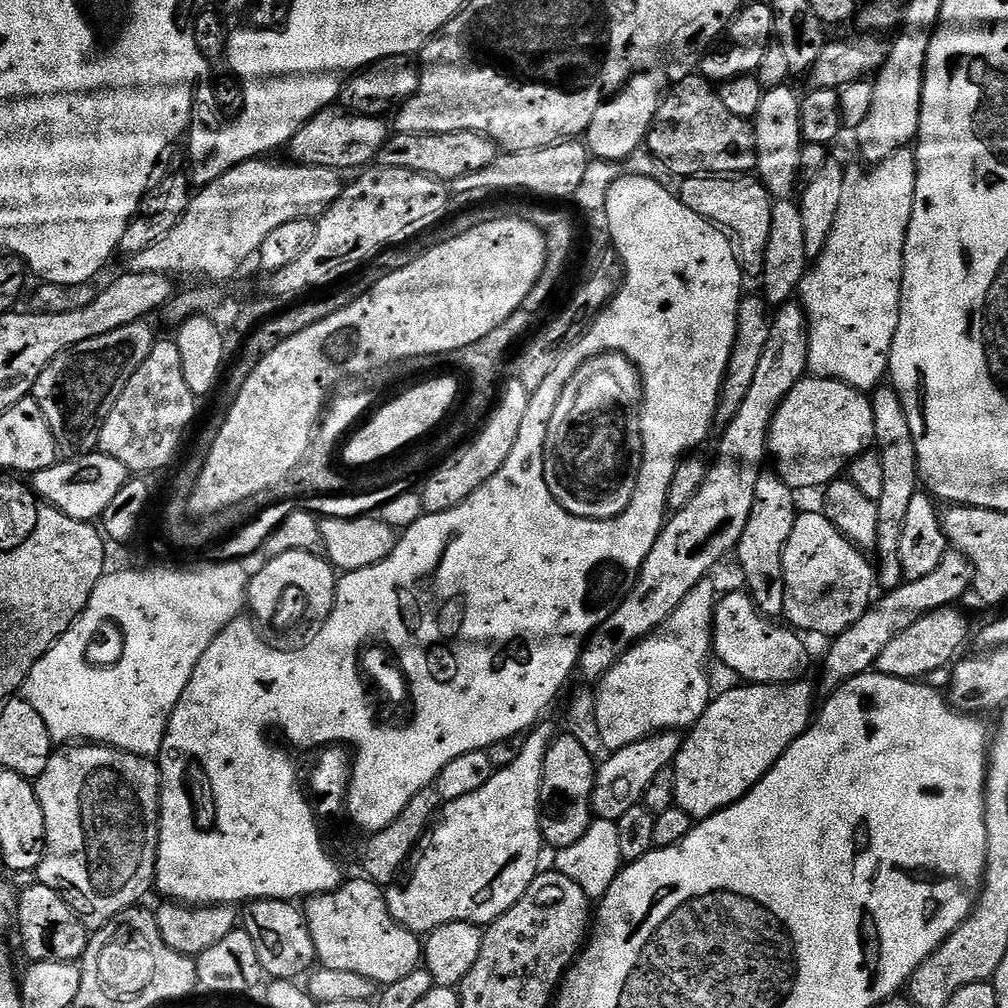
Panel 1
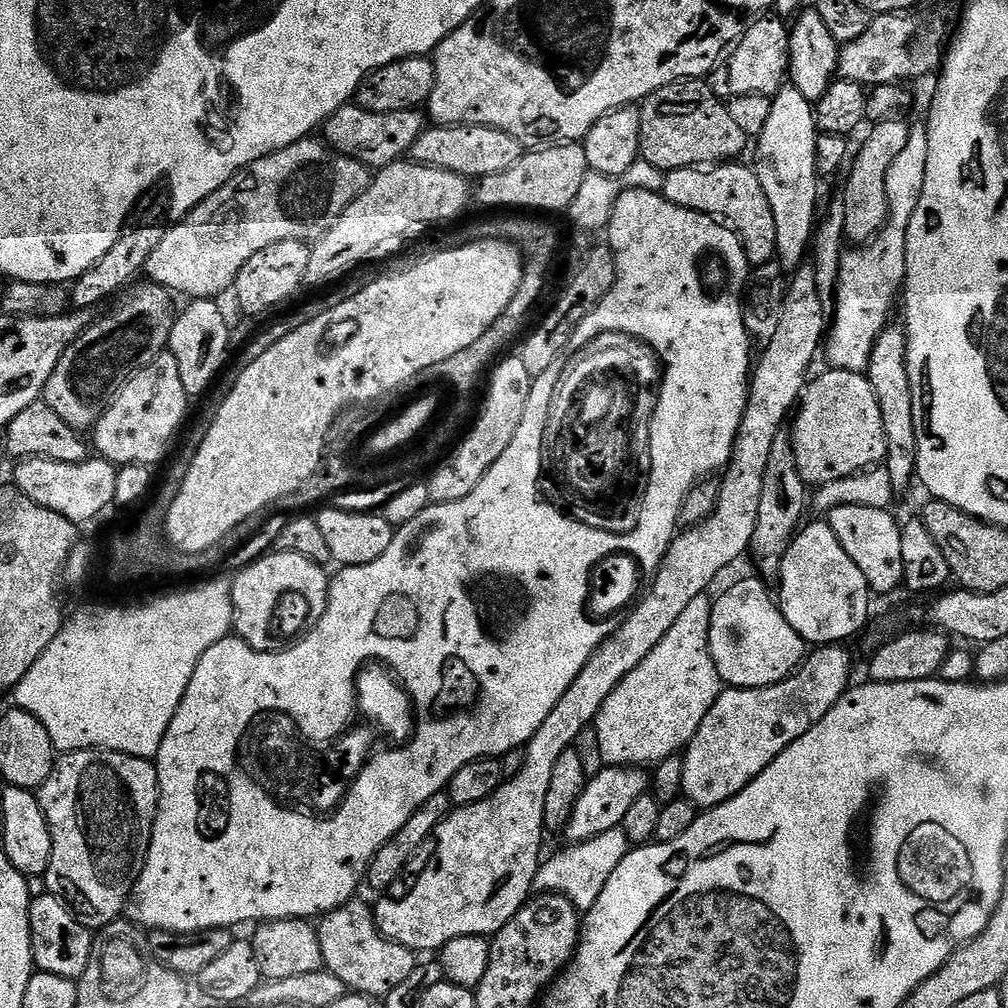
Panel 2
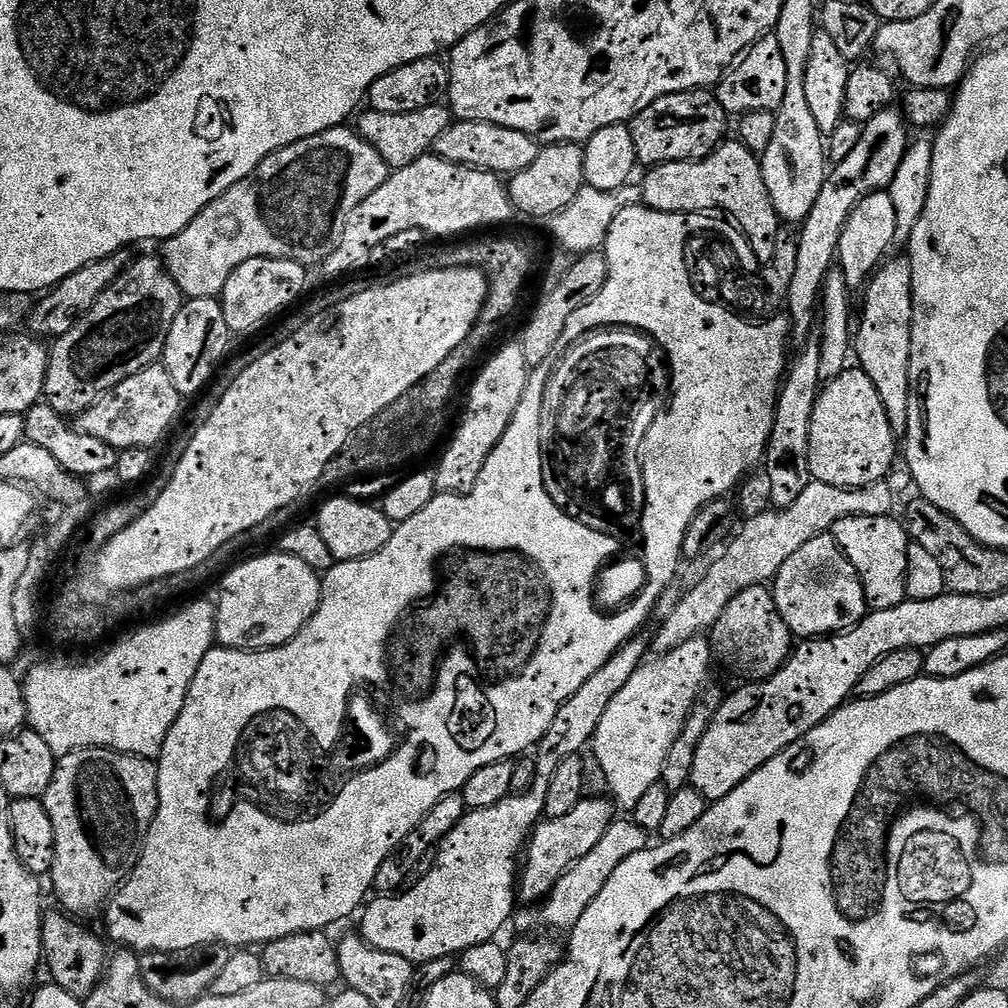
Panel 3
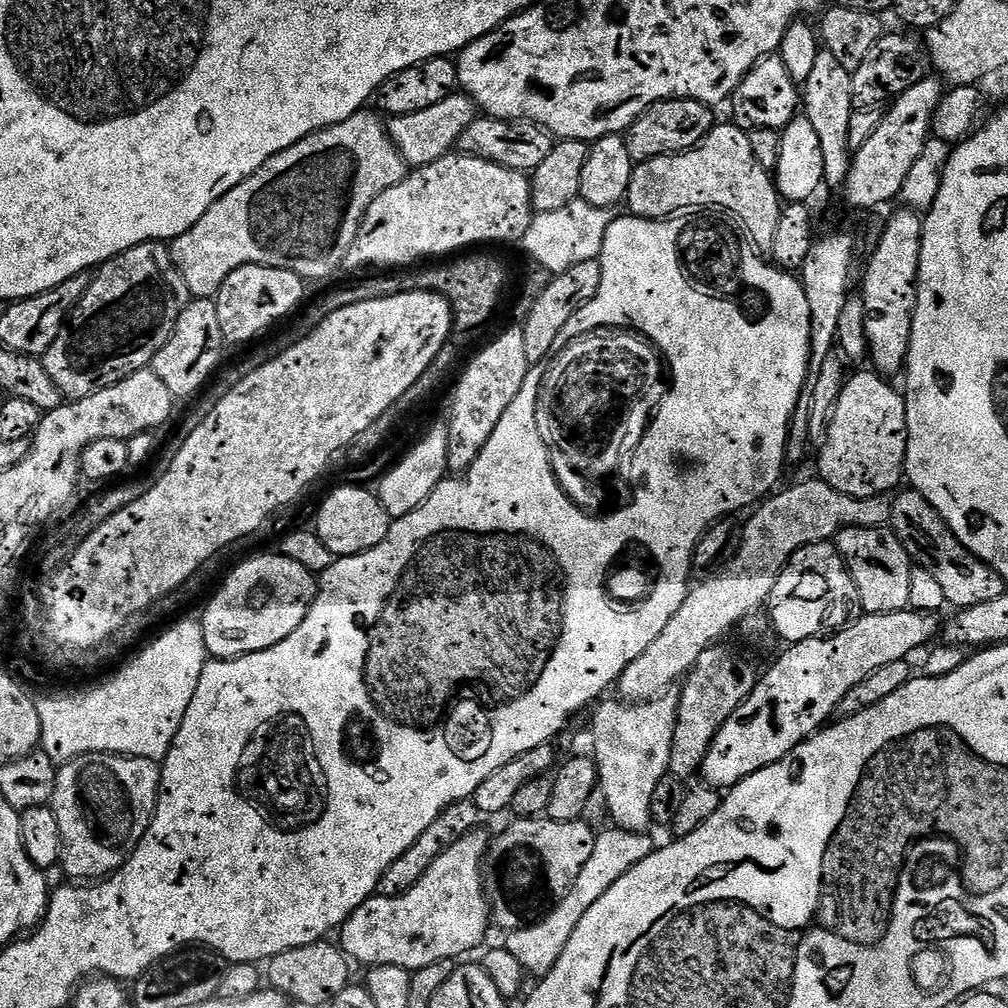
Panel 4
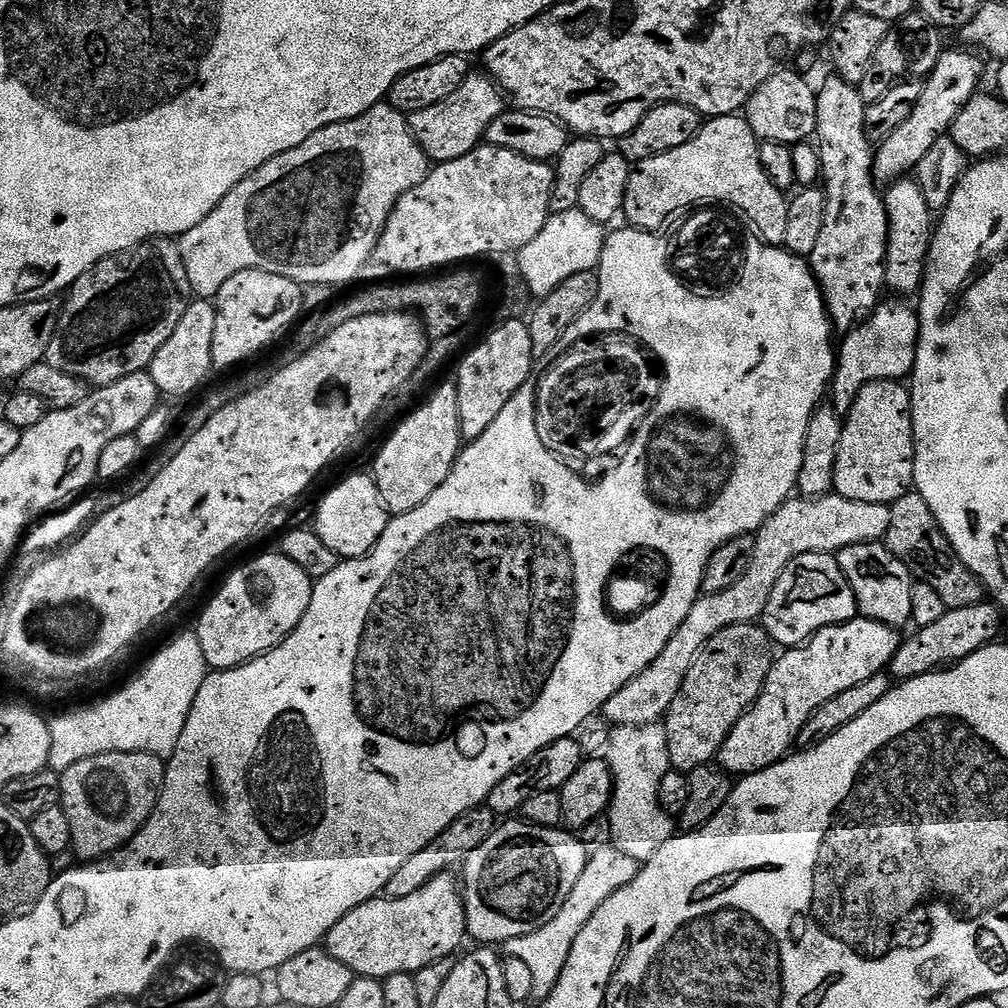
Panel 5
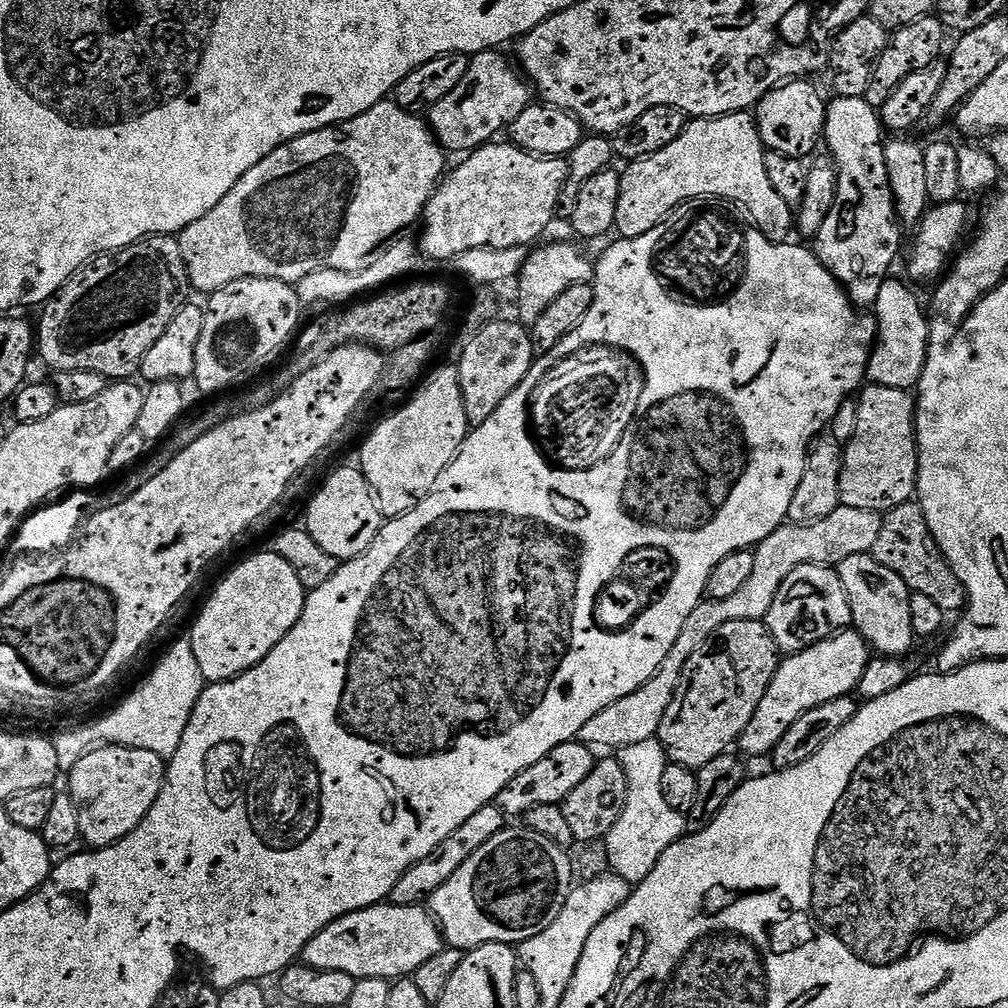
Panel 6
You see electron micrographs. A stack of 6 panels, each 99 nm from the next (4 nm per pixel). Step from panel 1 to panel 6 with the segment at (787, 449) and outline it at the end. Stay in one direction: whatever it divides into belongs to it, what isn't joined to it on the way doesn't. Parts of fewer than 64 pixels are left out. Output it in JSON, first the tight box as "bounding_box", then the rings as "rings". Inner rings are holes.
{"bounding_box":[840,383,920,514],"rings":[[[869,383],[859,393],[854,438],[843,445],[840,502],[845,508],[881,514],[916,496],[920,457],[916,450],[916,401],[911,391]]]}

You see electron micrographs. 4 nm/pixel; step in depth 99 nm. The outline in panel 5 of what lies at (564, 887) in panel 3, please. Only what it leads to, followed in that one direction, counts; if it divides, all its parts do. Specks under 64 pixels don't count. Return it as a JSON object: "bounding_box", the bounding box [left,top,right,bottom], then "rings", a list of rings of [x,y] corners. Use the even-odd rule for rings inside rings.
{"bounding_box":[502,846,641,1002],"rings":[[[609,846],[589,855],[586,862],[586,870],[582,870],[574,890],[566,897],[566,903],[562,905],[562,910],[558,910],[557,916],[546,922],[542,930],[534,930],[534,934],[522,934],[522,938],[510,938],[502,945],[503,951],[507,955],[518,958],[530,969],[532,981],[534,981],[534,994],[532,1000],[539,1002],[546,999],[562,976],[562,966],[566,966],[566,958],[570,958],[570,950],[574,946],[574,938],[582,934],[586,927],[586,922],[594,918],[594,913],[598,911],[598,906],[606,902],[613,894],[618,894],[622,886],[630,886],[634,878],[638,878],[641,861],[630,858],[630,854],[622,854],[614,846]]]}

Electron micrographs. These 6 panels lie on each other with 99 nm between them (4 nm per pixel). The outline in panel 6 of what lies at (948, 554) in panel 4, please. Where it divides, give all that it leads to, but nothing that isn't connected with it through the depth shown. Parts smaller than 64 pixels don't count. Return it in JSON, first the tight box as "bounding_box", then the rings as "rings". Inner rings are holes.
{"bounding_box":[870,502,968,614],"rings":[[[909,502],[891,508],[889,512],[883,513],[883,517],[878,542],[874,542],[870,553],[873,558],[882,562],[882,566],[894,570],[894,574],[898,574],[902,582],[906,582],[906,586],[912,593],[926,594],[926,598],[931,598],[935,604],[942,606],[946,614],[963,613],[968,595],[962,582],[958,582],[958,574],[954,574],[950,562],[946,562],[938,542],[930,534],[930,526],[919,503]]]}

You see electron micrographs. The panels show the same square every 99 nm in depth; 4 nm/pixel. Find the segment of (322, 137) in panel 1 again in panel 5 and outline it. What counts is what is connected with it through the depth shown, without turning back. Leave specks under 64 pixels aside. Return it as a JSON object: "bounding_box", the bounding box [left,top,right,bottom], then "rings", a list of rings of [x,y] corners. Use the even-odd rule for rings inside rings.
{"bounding_box":[407,70,506,165],"rings":[[[483,70],[469,71],[468,77],[442,102],[429,106],[426,110],[414,110],[407,113],[408,125],[418,146],[428,156],[433,165],[454,162],[462,154],[470,154],[479,148],[490,122],[498,114],[506,111],[506,97],[496,81]]]}

